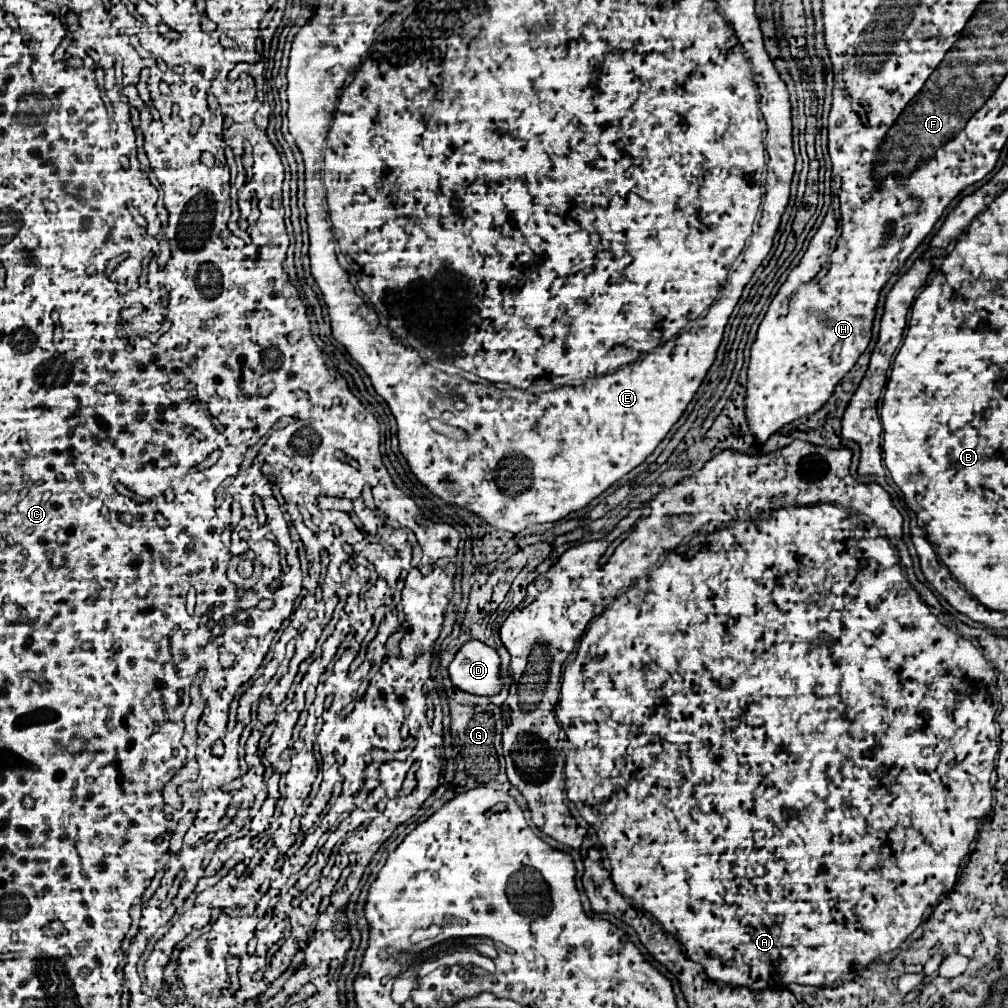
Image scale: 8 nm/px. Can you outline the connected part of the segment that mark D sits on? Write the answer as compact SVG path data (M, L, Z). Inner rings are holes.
M468 640L460 646L448 674L456 688L470 694L496 694L502 686L500 656L480 640Z

